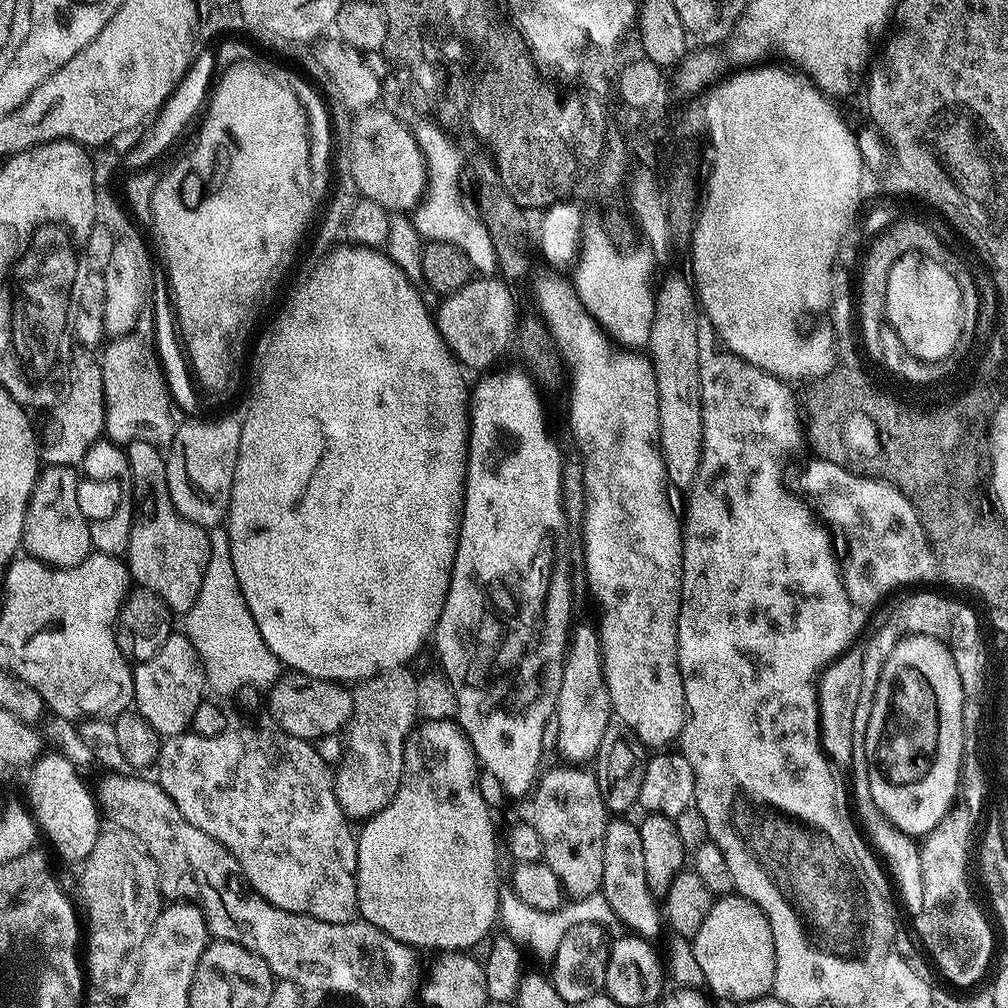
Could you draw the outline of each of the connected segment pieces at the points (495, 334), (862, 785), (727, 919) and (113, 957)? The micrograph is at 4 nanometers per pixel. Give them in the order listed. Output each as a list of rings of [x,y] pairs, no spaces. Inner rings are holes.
[[[473,278],[469,280],[467,284],[463,284],[461,288],[456,289],[455,292],[447,293],[447,295],[445,295],[443,299],[441,299],[444,301],[441,302],[440,309],[438,310],[435,309],[434,319],[436,321],[436,325],[438,326],[438,330],[442,334],[442,338],[445,340],[445,342],[447,342],[448,349],[452,351],[452,355],[455,356],[456,359],[460,361],[461,365],[463,365],[465,369],[468,370],[471,370],[471,368],[484,368],[480,370],[491,369],[493,365],[495,365],[492,363],[494,363],[495,360],[498,359],[499,356],[502,355],[503,352],[507,350],[508,343],[510,343],[511,340],[513,343],[514,325],[517,323],[518,315],[516,316],[516,304],[514,301],[512,301],[512,292],[507,287],[511,288],[507,283],[505,283],[503,279],[500,278]]]
[[[860,768],[860,771],[853,771],[852,784],[850,780],[850,796],[852,808],[859,822],[861,831],[865,834],[871,847],[883,860],[885,867],[889,868],[899,890],[900,898],[912,916],[920,915],[924,910],[923,897],[925,894],[925,882],[922,878],[922,862],[919,843],[915,837],[908,836],[904,831],[898,830],[890,823],[889,819],[882,814],[882,810],[874,803],[874,796],[870,794],[871,780],[867,769]]]
[[[724,894],[713,899],[710,914],[706,914],[706,922],[702,922],[702,930],[691,937],[690,947],[694,958],[698,960],[705,974],[707,991],[720,1000],[737,1000],[743,1006],[747,1000],[760,1000],[769,995],[776,977],[776,955],[774,954],[774,934],[770,930],[770,922],[766,914],[754,902],[739,894]]]
[[[113,827],[112,832],[108,830],[101,831],[98,842],[94,842],[94,850],[90,850],[88,857],[82,861],[84,868],[80,872],[80,900],[84,903],[84,912],[88,915],[88,926],[86,922],[86,976],[89,981],[92,980],[101,988],[109,997],[116,996],[122,998],[130,990],[130,986],[134,986],[134,978],[138,978],[138,970],[140,964],[144,961],[144,947],[152,933],[154,922],[160,916],[160,909],[162,907],[162,893],[160,891],[160,868],[156,865],[156,859],[148,853],[148,846],[139,840],[133,832],[128,832],[124,828]]]

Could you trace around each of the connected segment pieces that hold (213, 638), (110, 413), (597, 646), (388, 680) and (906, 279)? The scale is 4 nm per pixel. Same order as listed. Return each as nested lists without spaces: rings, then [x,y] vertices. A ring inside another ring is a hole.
[[[221,526],[209,531],[210,562],[206,562],[206,574],[202,574],[202,590],[198,590],[198,598],[194,606],[183,617],[183,631],[190,638],[194,650],[200,655],[200,664],[204,667],[204,679],[207,687],[217,692],[215,695],[235,697],[244,688],[265,689],[280,679],[282,665],[280,659],[266,646],[258,626],[254,622],[254,614],[250,614],[250,606],[246,606],[246,598],[242,598],[242,590],[238,586],[238,574],[234,574],[234,558],[230,558],[230,542],[228,529]]]
[[[138,335],[109,339],[99,353],[104,387],[104,430],[107,439],[115,440],[121,446],[130,442],[168,446],[178,423],[177,417],[172,417],[174,401],[168,391],[168,381],[164,379],[164,365],[155,347]]]
[[[579,624],[570,632],[568,656],[564,659],[562,672],[562,690],[558,692],[554,717],[558,724],[555,747],[566,755],[564,757],[572,760],[595,757],[608,725],[614,720],[612,699],[604,673],[604,647],[600,633],[588,624]]]
[[[405,666],[403,668],[395,668],[389,672],[382,672],[378,676],[372,676],[366,681],[363,681],[359,685],[360,689],[355,689],[354,692],[354,711],[350,721],[350,729],[352,728],[352,760],[348,760],[341,766],[340,772],[335,773],[334,779],[336,781],[336,793],[338,794],[338,800],[342,806],[345,814],[350,818],[367,818],[372,816],[376,812],[380,812],[389,802],[394,798],[394,794],[398,790],[401,780],[404,779],[404,747],[408,741],[409,736],[412,735],[414,729],[418,724],[419,702],[418,702],[418,686],[417,686],[417,673],[411,672],[411,667]]]
[[[907,252],[894,262],[894,270],[890,270],[890,282],[886,282],[886,316],[889,324],[897,332],[898,338],[910,354],[919,361],[925,357],[944,356],[952,348],[953,340],[959,331],[959,297],[956,284],[949,279],[947,273],[929,264],[929,259],[919,252]]]

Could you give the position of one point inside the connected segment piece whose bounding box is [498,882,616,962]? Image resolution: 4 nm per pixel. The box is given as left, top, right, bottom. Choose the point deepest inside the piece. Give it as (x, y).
(541, 931)

